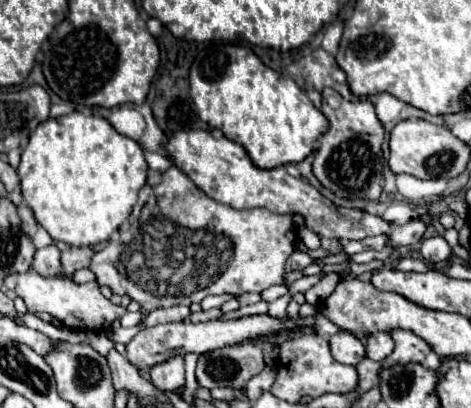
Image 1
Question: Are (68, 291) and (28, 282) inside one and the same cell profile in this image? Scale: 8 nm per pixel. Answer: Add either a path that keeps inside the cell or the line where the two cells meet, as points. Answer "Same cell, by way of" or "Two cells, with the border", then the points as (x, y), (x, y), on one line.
Same cell, by way of (59, 293)

